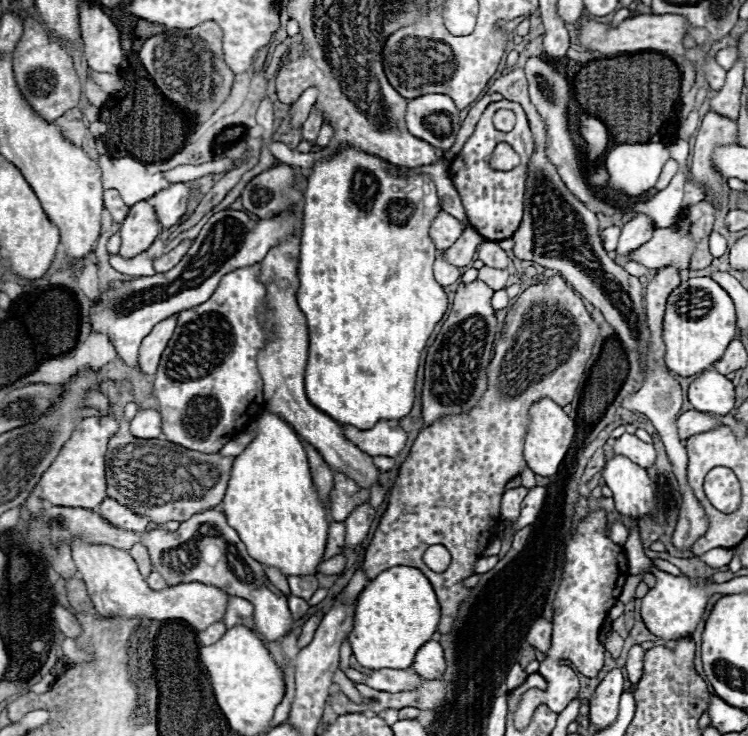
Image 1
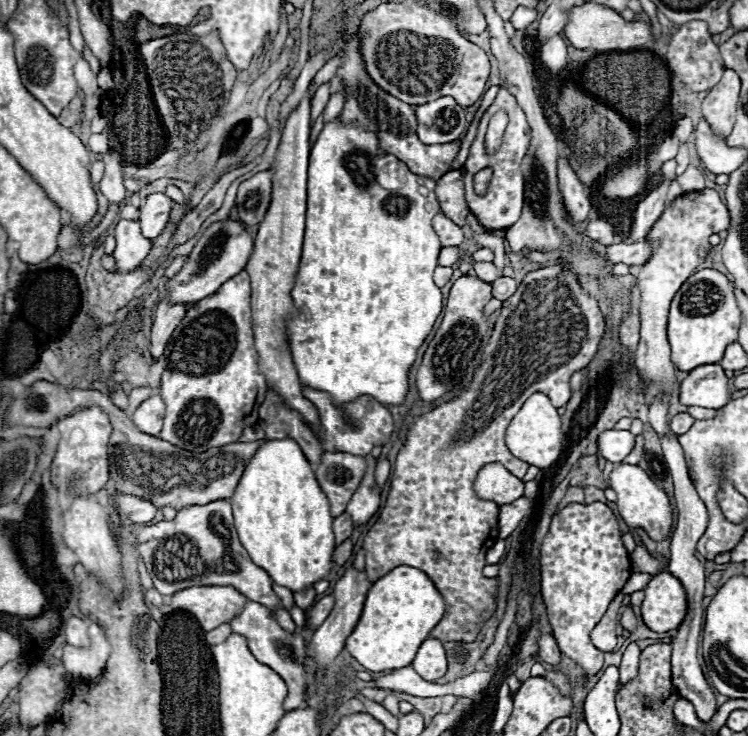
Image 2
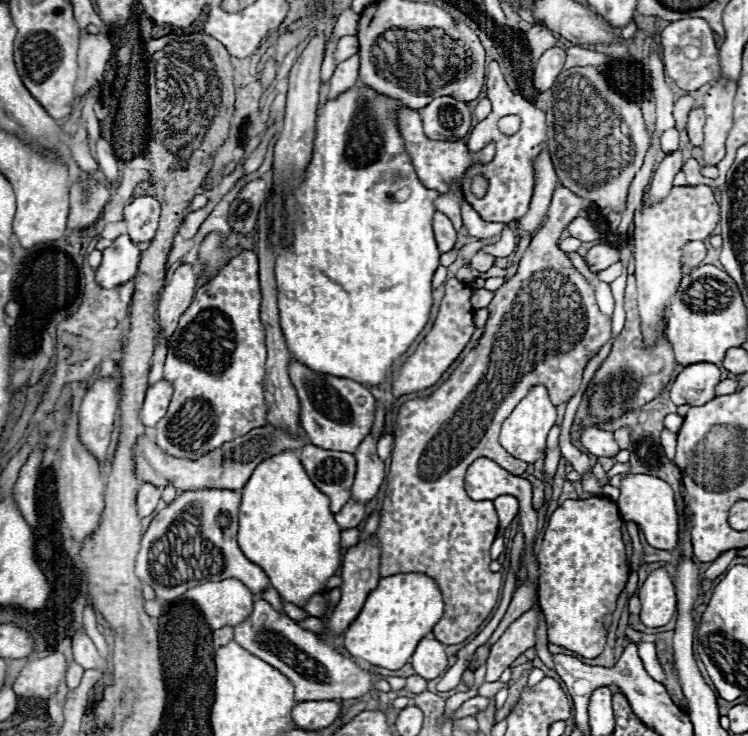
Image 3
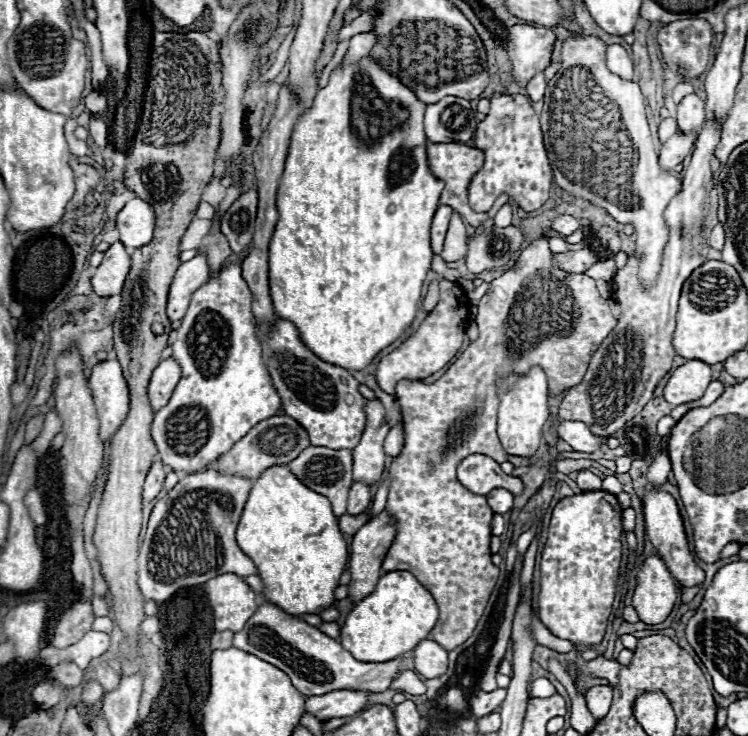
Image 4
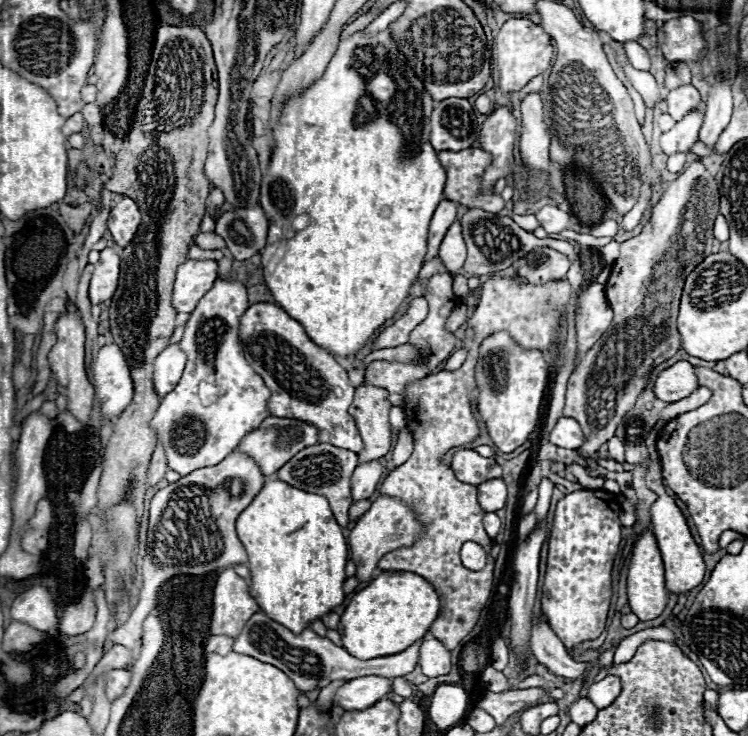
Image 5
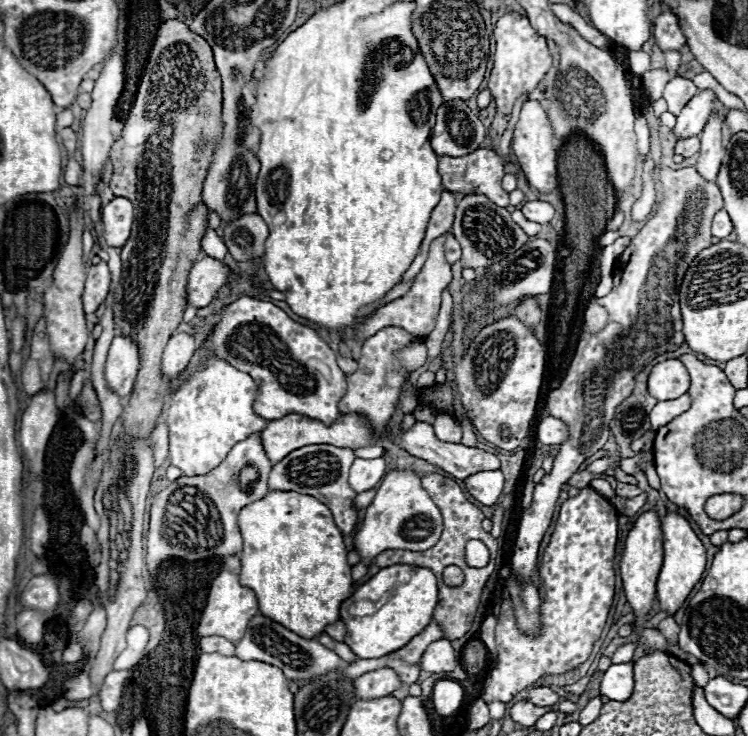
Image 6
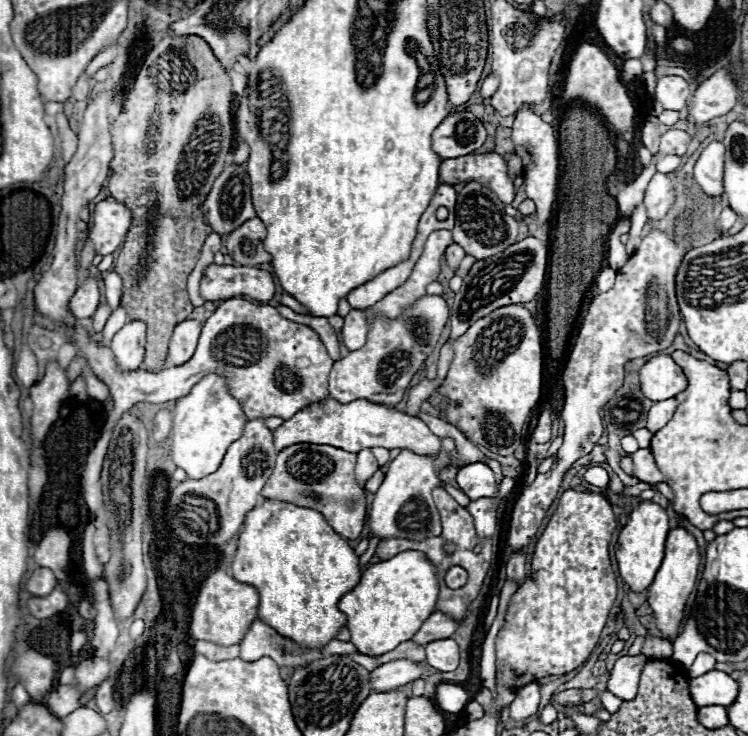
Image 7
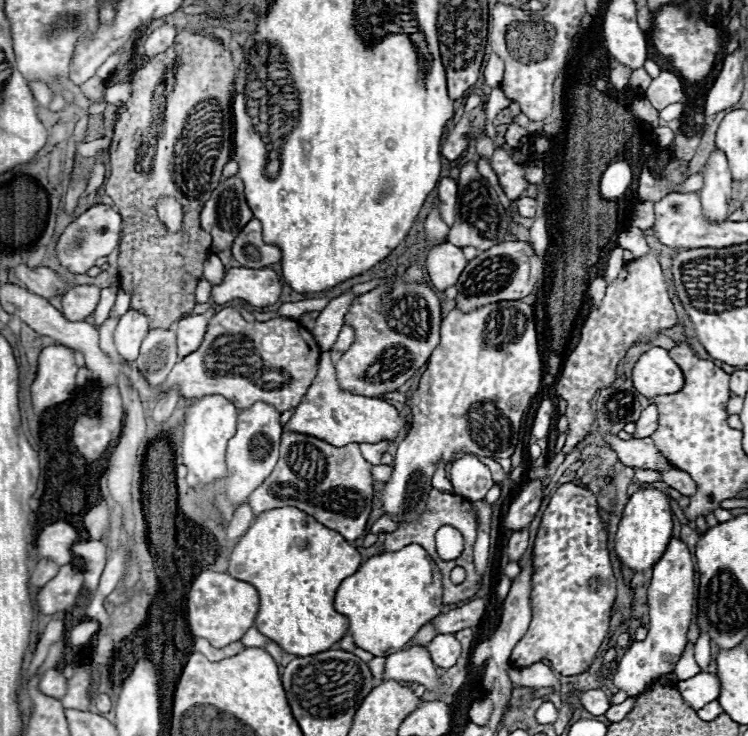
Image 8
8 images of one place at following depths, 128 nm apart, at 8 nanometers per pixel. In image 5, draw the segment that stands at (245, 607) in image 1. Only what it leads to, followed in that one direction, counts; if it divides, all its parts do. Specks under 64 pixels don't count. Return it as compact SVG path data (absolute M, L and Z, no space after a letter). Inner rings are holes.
M256 612L246 622L244 630L234 638L234 652L258 658L262 662L268 662L268 664L280 668L294 680L294 684L300 692L310 692L316 688L324 688L336 680L354 680L360 676L386 676L386 678L406 676L414 670L414 666L418 662L420 644L422 644L422 640L414 642L410 648L406 648L400 654L382 656L382 658L374 658L374 660L358 660L358 658L350 656L342 646L336 646L328 638L318 636L312 628L306 628L300 634L292 634L288 628L274 622L264 612Z

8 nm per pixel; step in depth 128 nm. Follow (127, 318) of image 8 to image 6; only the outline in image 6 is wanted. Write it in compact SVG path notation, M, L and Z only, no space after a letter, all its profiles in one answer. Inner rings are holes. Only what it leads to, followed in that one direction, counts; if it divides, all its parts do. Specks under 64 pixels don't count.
M114 336L108 360L104 364L104 378L108 382L108 388L118 398L130 396L138 366L140 366L138 346L126 336Z

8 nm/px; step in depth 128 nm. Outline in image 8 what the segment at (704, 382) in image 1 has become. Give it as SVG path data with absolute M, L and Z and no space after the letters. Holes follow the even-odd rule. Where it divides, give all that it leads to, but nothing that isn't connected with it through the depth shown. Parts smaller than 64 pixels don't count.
M650 348L636 362L632 372L632 382L642 396L654 398L654 396L680 392L684 386L684 376L666 350Z

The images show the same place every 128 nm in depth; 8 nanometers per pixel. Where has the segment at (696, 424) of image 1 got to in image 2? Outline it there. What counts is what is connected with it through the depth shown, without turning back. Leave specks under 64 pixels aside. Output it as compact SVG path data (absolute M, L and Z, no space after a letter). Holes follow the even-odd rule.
M682 412L682 414L676 414L672 420L670 420L670 428L672 432L676 434L682 434L682 432L688 432L694 424L694 418L688 414L688 412Z

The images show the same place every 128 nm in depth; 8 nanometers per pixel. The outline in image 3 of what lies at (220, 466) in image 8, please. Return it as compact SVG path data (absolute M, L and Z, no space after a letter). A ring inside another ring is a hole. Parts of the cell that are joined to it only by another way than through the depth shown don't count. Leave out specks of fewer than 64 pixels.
M252 250L240 252L228 266L204 284L190 308L182 314L180 324L168 340L168 356L164 364L164 380L172 382L174 394L166 416L156 424L156 444L178 458L200 458L206 452L220 448L238 436L266 424L264 402L264 326L260 322L260 286L258 286L258 256Z

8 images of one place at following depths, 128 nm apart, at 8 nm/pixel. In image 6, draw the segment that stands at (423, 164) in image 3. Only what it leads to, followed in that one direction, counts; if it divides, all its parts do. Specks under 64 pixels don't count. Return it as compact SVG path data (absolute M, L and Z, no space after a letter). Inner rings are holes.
M478 148L466 156L440 156L440 168L438 168L440 176L442 176L442 186L448 192L454 194L484 194L490 202L506 208L508 206L508 194L502 190L500 182L504 176L504 162L502 158L494 152L494 150L486 150L486 148Z

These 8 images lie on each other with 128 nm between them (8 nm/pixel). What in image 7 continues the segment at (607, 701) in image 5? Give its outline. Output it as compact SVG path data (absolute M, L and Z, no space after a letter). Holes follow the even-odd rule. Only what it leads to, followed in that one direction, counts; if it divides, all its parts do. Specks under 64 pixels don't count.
M642 654L618 658L610 672L610 678L606 682L606 690L612 692L614 696L618 696L620 700L632 700L638 690L640 672L648 660L650 658L642 656Z

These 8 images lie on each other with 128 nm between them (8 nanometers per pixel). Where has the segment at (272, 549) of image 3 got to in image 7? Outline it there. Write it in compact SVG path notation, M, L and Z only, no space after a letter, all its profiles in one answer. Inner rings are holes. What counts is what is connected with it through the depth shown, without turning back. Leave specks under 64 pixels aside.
M264 500L246 514L244 530L240 532L238 550L232 562L232 574L238 582L250 584L258 590L258 618L272 626L278 634L292 638L306 648L324 648L324 644L336 636L342 624L346 624L346 616L338 610L338 600L360 580L358 556L346 544L346 540L330 528L326 518L318 510L282 500Z

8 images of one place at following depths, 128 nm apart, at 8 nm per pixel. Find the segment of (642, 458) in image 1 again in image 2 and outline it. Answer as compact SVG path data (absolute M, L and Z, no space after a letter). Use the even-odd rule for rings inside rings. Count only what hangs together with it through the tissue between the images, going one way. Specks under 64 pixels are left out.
M606 430L598 436L598 452L608 462L622 462L634 448L634 436L628 430Z

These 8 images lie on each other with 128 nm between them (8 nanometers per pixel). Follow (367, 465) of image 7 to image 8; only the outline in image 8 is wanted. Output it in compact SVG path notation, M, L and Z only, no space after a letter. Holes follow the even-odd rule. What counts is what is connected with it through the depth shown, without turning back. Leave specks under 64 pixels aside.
M378 442L378 444L360 444L360 450L362 450L362 456L364 456L364 460L366 460L368 464L378 466L382 454L388 450L388 442Z

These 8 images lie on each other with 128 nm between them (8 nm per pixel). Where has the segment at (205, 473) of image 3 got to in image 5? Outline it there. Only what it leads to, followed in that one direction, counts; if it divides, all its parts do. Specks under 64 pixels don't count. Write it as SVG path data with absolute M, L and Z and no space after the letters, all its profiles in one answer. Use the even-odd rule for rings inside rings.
M270 416L256 430L248 432L242 438L238 450L246 452L246 456L250 456L258 464L258 468L262 470L264 476L270 476L270 474L278 472L278 468L282 468L282 464L286 464L286 460L296 456L302 448L314 446L318 442L316 436L318 436L318 430L302 420L288 420L288 418Z

